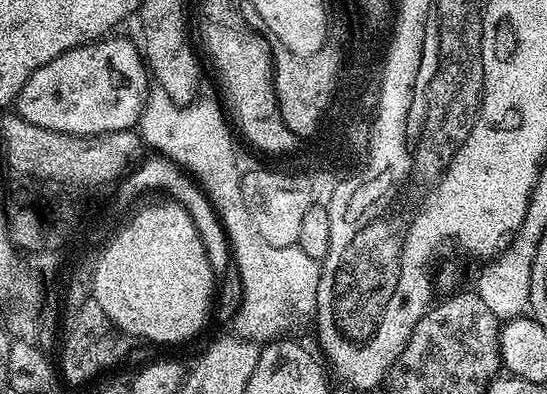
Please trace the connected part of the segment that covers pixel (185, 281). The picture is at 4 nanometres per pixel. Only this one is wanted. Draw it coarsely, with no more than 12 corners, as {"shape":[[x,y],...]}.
{"shape":[[177,202],[112,239],[96,294],[133,339],[184,342],[214,275]]}

